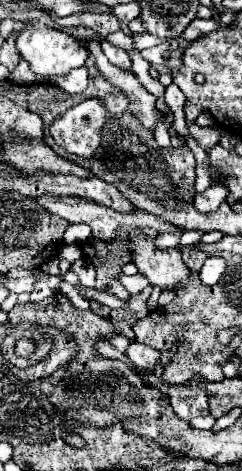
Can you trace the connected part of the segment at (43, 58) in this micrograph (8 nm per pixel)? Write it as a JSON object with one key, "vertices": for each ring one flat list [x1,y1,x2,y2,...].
{"vertices":[[28,22,26,28,22,32,18,32,16,38,16,48,20,52,20,56,30,64,32,72,38,78,52,78,52,76,64,76,68,74,72,68,78,68,86,62,88,52,86,48,70,34,54,30,50,26,44,26,40,22]]}

